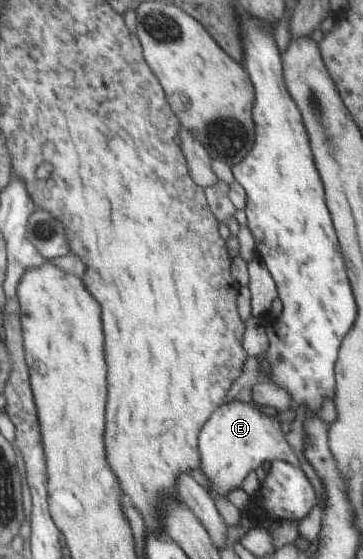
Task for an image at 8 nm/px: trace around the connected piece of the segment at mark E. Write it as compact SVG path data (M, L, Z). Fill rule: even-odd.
M232 401L216 408L217 416L213 416L213 420L209 420L209 424L205 424L205 432L201 432L201 444L196 444L196 448L201 448L201 468L199 470L207 480L207 488L203 488L203 490L207 492L207 496L213 500L214 504L215 498L225 497L233 488L240 488L243 478L258 466L266 467L273 461L285 461L300 468L299 458L295 457L293 450L287 445L279 423L272 420L270 416L257 412L253 406L255 405L251 402L241 404Z

